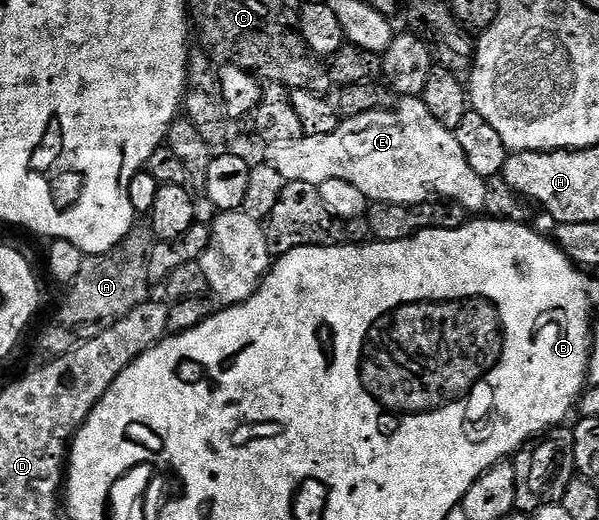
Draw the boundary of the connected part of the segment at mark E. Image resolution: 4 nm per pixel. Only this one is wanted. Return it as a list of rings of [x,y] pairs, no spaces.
[[[406,97],[393,109],[373,111],[360,117],[342,119],[335,131],[327,135],[306,135],[295,143],[273,148],[274,168],[285,177],[287,183],[317,183],[331,180],[348,181],[364,193],[370,203],[391,203],[392,205],[416,205],[431,201],[458,203],[467,213],[482,213],[490,199],[487,180],[475,173],[460,149],[455,132],[449,131],[436,117],[428,113],[421,98]]]

